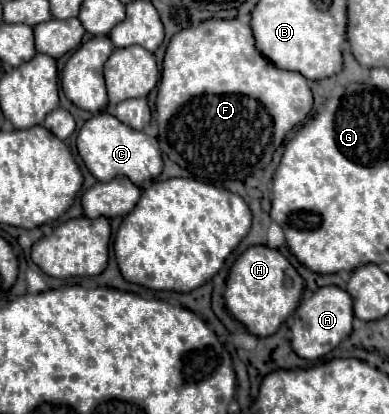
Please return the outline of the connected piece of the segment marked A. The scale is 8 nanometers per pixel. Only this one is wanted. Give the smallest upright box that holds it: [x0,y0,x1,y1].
[291,285,353,359]

